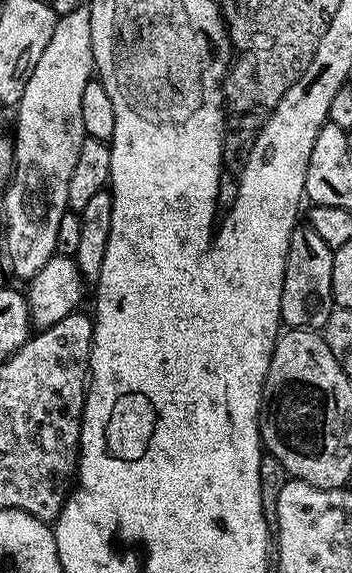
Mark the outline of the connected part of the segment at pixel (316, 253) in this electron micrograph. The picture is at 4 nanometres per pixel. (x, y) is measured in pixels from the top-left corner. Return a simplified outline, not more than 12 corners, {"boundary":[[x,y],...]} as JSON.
{"boundary":[[310,225],[289,239],[281,321],[322,330],[336,309],[333,250]]}

